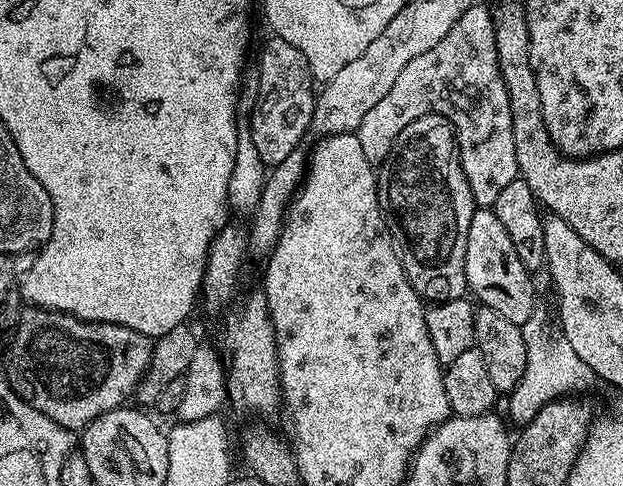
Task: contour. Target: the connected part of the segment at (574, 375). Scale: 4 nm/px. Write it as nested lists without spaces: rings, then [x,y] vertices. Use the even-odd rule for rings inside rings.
[[[537,299],[533,303],[531,319],[520,325],[523,343],[527,345],[527,369],[523,371],[523,379],[519,379],[517,386],[508,393],[510,411],[507,416],[510,422],[513,420],[517,424],[517,427],[524,426],[527,420],[525,397],[541,397],[542,402],[555,401],[559,397],[576,394],[578,392],[576,389],[589,389],[595,384],[591,367],[587,367],[587,363],[583,363],[583,359],[579,359],[579,355],[571,351],[571,343],[563,339],[549,338],[549,317],[551,321],[550,310],[548,313],[541,299]]]

